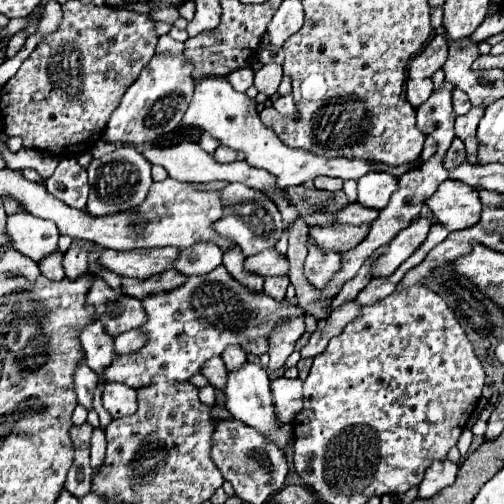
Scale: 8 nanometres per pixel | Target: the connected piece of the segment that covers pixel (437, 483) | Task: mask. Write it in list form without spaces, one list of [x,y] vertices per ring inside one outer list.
[[[448,458],[444,462],[434,462],[426,470],[426,476],[418,486],[418,498],[432,498],[442,488],[450,486],[456,480],[456,472],[458,472],[458,464],[450,462]]]

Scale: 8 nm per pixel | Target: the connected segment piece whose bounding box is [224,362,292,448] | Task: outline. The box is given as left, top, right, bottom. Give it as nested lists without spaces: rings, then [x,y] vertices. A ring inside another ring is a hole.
[[[246,362],[240,366],[236,372],[228,372],[228,382],[224,388],[226,394],[226,410],[232,414],[232,418],[242,420],[244,424],[260,430],[266,438],[274,440],[280,448],[288,446],[288,438],[292,428],[290,426],[280,426],[274,418],[274,406],[272,406],[272,392],[270,392],[270,380],[266,370],[260,364]]]

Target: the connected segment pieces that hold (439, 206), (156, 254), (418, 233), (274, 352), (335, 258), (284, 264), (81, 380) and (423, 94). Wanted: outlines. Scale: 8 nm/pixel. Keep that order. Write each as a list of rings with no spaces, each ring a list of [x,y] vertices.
[[[446,180],[438,186],[432,198],[426,200],[426,204],[448,232],[456,232],[480,222],[482,202],[476,194],[478,192],[472,186],[456,180]]]
[[[172,246],[154,248],[154,250],[128,250],[128,252],[104,250],[100,262],[116,274],[146,280],[148,276],[170,270],[178,256],[180,256],[180,248],[172,248]]]
[[[416,218],[408,228],[398,232],[392,238],[386,254],[382,254],[378,258],[378,262],[374,264],[374,278],[382,278],[382,276],[394,274],[396,268],[424,244],[432,224],[434,224],[434,220]]]
[[[304,314],[296,316],[296,318],[288,318],[284,320],[284,324],[278,324],[272,332],[272,336],[268,336],[268,354],[270,354],[270,368],[284,368],[288,356],[294,352],[294,344],[298,342],[298,338],[306,332],[306,324],[304,324]]]
[[[310,252],[304,264],[304,274],[316,288],[326,288],[328,282],[334,278],[334,272],[340,270],[342,254],[338,252]]]
[[[270,248],[270,250],[264,250],[256,256],[246,258],[244,270],[252,272],[252,274],[258,274],[262,278],[282,276],[282,274],[288,272],[288,260],[284,256],[280,256],[274,248]]]
[[[84,364],[76,368],[74,374],[74,384],[76,384],[76,394],[78,394],[78,404],[82,404],[86,410],[92,410],[92,398],[94,398],[94,390],[98,386],[100,378]]]
[[[428,78],[428,80],[408,80],[406,82],[406,98],[416,108],[430,98],[432,90],[434,90],[432,78]]]

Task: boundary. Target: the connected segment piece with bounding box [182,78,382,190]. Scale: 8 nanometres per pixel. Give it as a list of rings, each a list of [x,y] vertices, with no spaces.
[[[206,78],[198,82],[194,98],[184,114],[182,124],[198,126],[204,132],[212,134],[216,140],[220,140],[224,146],[244,152],[248,164],[268,170],[276,178],[276,186],[284,190],[290,186],[304,184],[306,180],[314,180],[320,174],[330,178],[342,178],[342,180],[350,180],[350,178],[360,180],[370,170],[382,172],[382,166],[376,166],[370,160],[348,160],[344,156],[324,158],[312,152],[304,152],[300,148],[286,146],[270,128],[266,128],[260,122],[254,98],[248,98],[246,92],[236,92],[228,82],[228,78]]]

